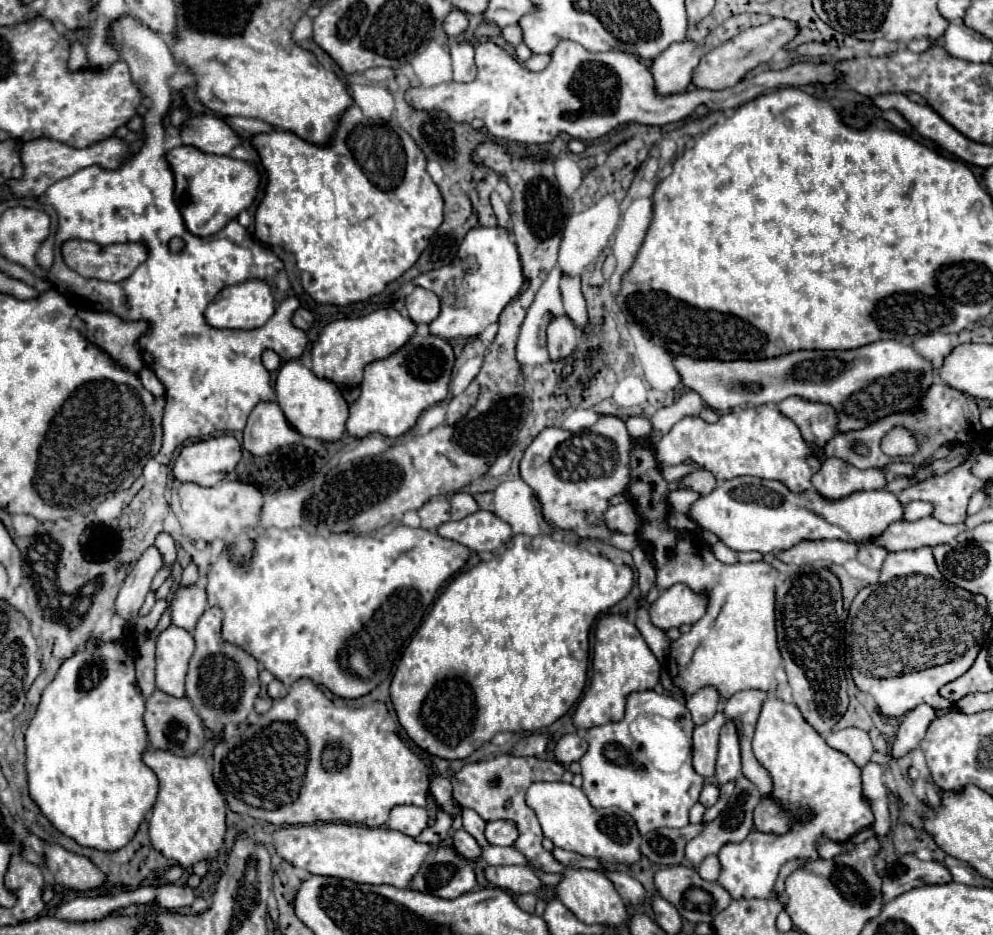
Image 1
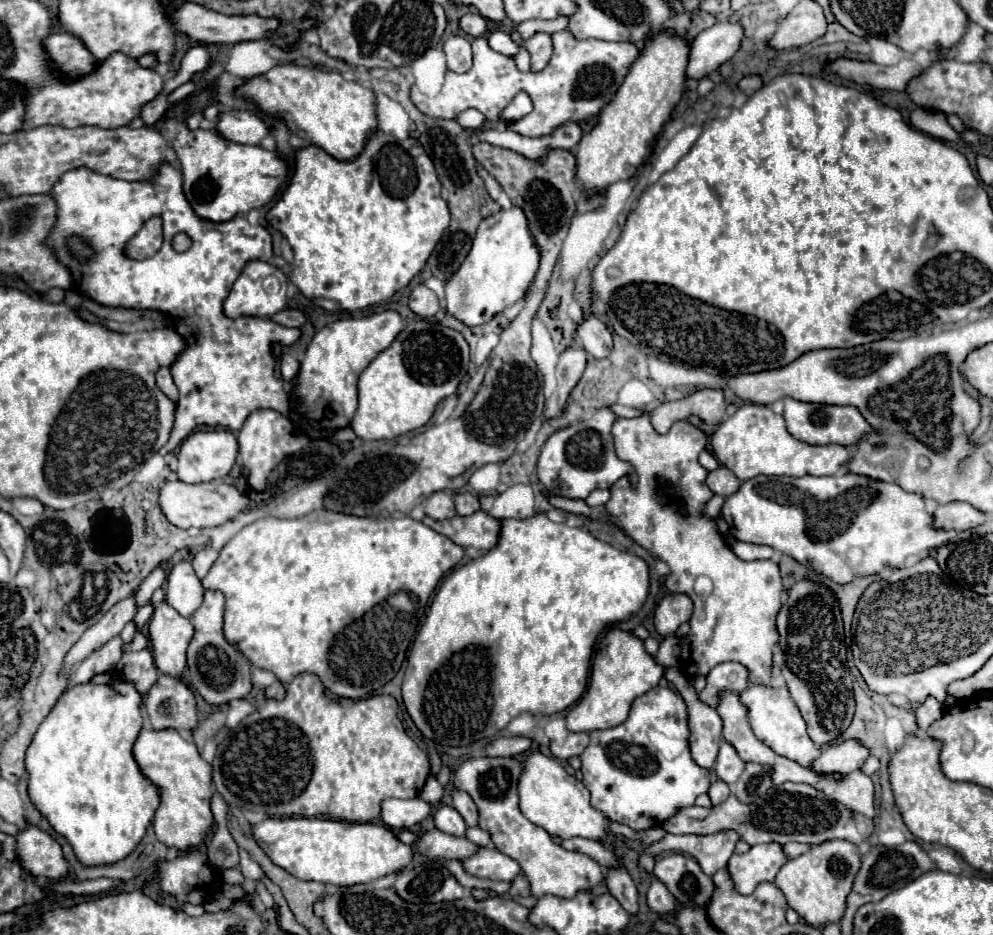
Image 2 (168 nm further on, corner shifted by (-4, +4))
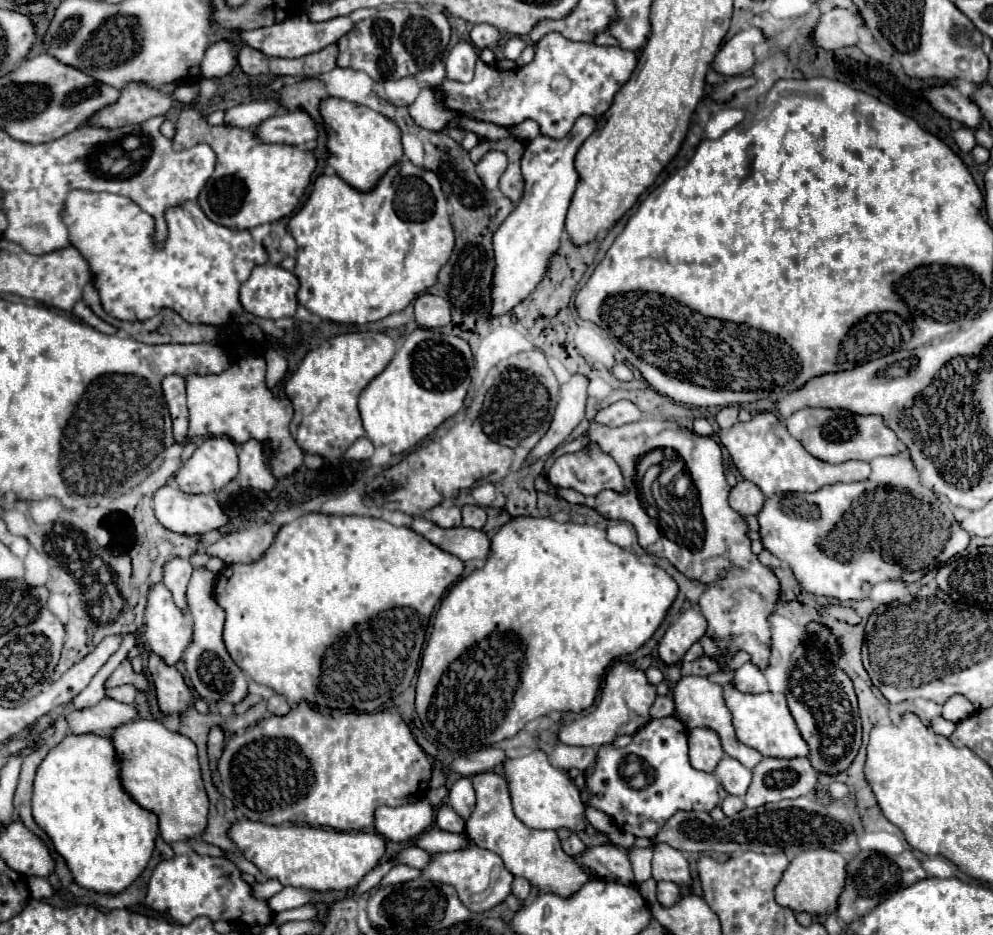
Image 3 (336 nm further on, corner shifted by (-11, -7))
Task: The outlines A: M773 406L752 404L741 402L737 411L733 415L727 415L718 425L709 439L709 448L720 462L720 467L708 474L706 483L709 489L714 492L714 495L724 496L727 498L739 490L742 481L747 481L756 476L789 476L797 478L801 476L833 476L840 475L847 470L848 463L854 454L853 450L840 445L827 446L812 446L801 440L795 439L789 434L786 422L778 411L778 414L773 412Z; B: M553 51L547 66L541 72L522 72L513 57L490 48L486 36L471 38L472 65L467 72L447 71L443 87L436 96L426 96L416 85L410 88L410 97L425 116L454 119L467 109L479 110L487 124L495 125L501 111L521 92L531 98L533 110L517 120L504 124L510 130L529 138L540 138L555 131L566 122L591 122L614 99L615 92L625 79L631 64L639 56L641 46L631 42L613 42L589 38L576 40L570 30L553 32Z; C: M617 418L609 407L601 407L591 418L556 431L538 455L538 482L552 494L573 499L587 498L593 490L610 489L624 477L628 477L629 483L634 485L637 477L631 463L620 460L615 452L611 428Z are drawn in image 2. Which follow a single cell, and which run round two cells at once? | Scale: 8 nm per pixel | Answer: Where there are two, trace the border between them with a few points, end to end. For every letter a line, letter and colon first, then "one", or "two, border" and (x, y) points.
A: two, border (721, 465), (727, 467), (741, 481)
B: one
C: one

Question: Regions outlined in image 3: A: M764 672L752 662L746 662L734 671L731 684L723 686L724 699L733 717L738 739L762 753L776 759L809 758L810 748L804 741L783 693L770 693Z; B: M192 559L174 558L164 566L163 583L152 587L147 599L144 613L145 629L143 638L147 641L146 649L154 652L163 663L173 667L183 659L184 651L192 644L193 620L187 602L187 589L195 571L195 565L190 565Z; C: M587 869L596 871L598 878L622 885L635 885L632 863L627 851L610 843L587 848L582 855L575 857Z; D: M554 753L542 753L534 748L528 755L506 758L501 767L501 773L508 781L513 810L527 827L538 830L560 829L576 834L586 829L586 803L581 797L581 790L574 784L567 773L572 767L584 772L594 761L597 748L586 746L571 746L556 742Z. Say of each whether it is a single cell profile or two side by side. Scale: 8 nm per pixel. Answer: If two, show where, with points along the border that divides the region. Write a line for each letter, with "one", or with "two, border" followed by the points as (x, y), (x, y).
A: two, border (730, 684), (741, 692), (768, 692)
B: two, border (163, 583), (170, 592), (177, 608), (186, 617), (190, 618)
C: one
D: two, border (549, 753), (549, 760), (557, 768), (561, 768), (566, 772)

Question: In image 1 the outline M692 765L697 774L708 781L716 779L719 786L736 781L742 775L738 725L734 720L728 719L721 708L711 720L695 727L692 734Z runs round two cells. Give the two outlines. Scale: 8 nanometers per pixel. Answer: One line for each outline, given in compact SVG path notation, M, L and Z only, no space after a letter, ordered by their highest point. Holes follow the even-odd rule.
M722 709L711 717L711 720L696 726L692 734L692 765L695 772L711 781L716 773L718 740L721 727L728 718Z
M728 719L720 731L714 779L722 786L729 781L736 781L740 775L742 775L742 761L739 729L734 720Z

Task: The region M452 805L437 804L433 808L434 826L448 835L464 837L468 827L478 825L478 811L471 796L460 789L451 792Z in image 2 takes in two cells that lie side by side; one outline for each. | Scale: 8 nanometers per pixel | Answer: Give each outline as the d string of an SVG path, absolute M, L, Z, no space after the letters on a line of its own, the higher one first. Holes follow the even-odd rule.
M453 789L453 792L451 792L451 798L453 800L453 808L455 808L456 812L459 812L463 820L465 820L465 825L468 827L477 826L478 811L471 796L468 796L467 792L464 792L463 790Z
M437 804L431 813L433 817L434 826L440 831L446 832L448 835L464 837L466 835L465 820L459 812L456 812L453 805Z

